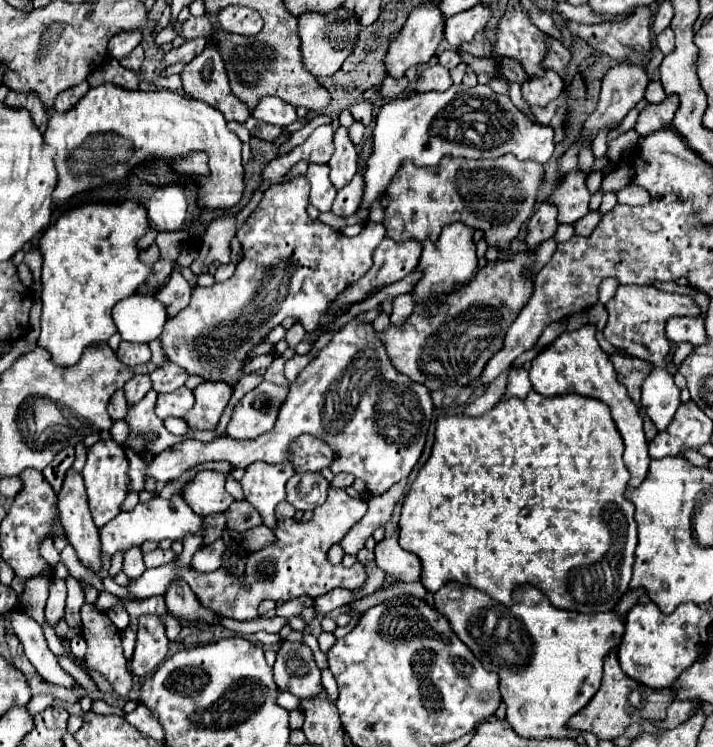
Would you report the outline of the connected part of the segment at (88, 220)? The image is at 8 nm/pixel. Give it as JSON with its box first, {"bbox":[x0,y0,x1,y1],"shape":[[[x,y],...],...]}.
{"bbox":[37,200,151,368],"shape":[[[125,200],[123,204],[89,204],[85,210],[69,210],[51,224],[41,236],[41,254],[43,254],[43,314],[41,314],[41,334],[37,338],[37,346],[49,352],[49,358],[63,368],[75,366],[81,358],[81,352],[87,346],[107,342],[115,332],[115,324],[111,318],[113,306],[135,294],[135,290],[147,282],[151,276],[151,266],[139,262],[137,240],[147,232],[147,216],[145,208],[133,200]]]}

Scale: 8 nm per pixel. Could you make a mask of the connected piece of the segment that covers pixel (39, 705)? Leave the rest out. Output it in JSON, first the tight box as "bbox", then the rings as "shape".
{"bbox":[27,692,55,716],"shape":[[[41,692],[41,694],[35,694],[35,696],[29,700],[27,708],[29,708],[29,712],[31,712],[33,716],[37,716],[41,710],[45,710],[47,706],[51,706],[53,700],[55,700],[53,694],[45,694],[45,692]]]}

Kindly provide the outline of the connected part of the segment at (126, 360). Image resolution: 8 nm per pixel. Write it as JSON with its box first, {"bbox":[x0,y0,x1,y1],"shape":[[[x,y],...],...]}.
{"bbox":[117,342,151,366],"shape":[[[121,342],[117,350],[117,358],[125,366],[135,366],[135,364],[147,364],[151,358],[151,350],[147,344],[137,344],[137,342]]]}

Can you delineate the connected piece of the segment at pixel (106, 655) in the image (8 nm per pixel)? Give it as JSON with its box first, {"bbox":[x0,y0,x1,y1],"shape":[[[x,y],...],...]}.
{"bbox":[83,604,133,696],"shape":[[[91,604],[83,606],[87,666],[101,672],[119,696],[127,696],[133,686],[133,674],[121,650],[119,630],[111,624],[105,612]]]}

